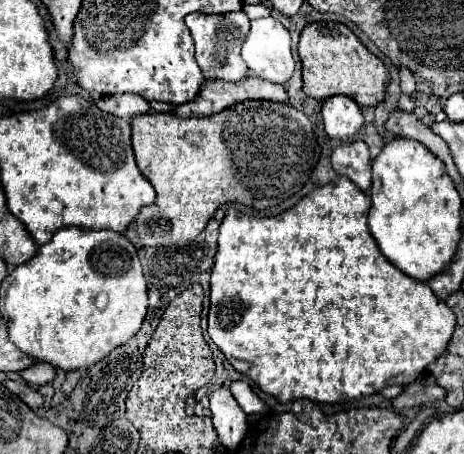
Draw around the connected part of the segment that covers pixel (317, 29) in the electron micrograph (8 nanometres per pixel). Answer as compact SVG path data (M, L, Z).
M312 22L304 26L298 42L298 54L302 60L302 90L314 100L326 100L342 94L350 96L358 106L376 106L384 100L384 88L388 82L388 70L384 62L376 58L350 28L340 22Z

